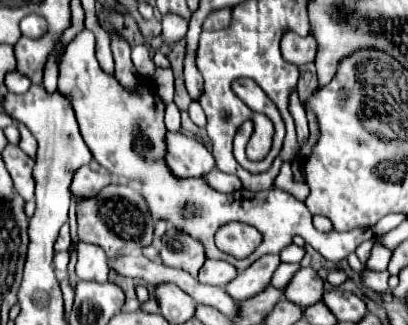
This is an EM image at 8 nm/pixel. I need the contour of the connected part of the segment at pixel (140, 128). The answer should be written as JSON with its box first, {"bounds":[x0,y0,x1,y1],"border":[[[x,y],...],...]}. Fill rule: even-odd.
{"bounds":[58,29,372,271],"border":[[[84,29],[80,31],[66,47],[66,53],[60,63],[58,91],[68,99],[76,113],[80,135],[88,145],[94,159],[108,169],[118,181],[138,183],[144,201],[154,219],[170,223],[174,229],[188,233],[204,245],[206,259],[224,259],[232,263],[238,271],[250,267],[258,257],[266,253],[280,253],[288,247],[294,235],[306,239],[324,259],[342,261],[346,259],[362,241],[372,239],[372,229],[352,229],[348,233],[320,233],[312,225],[312,215],[302,201],[292,197],[282,189],[268,189],[260,193],[220,193],[206,183],[206,179],[180,179],[166,165],[166,125],[164,109],[166,103],[156,95],[154,87],[148,83],[138,85],[136,89],[122,87],[114,75],[102,71],[94,55],[94,33]],[[240,221],[256,227],[262,233],[262,243],[246,259],[234,259],[222,253],[214,243],[214,231],[224,223]]]}

